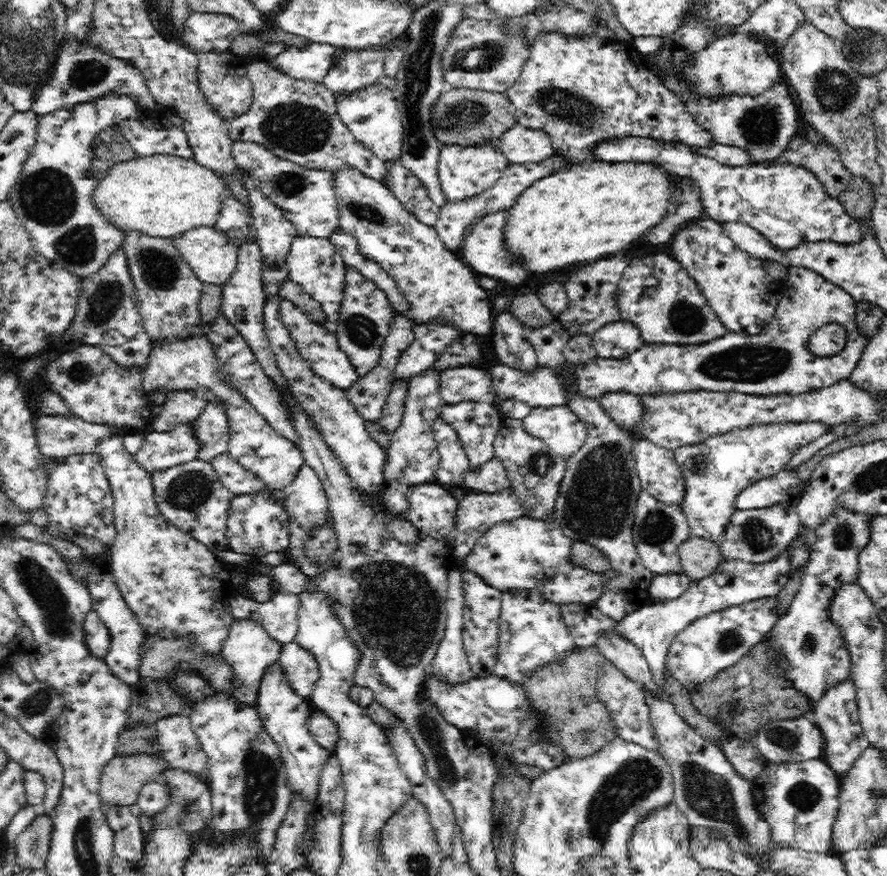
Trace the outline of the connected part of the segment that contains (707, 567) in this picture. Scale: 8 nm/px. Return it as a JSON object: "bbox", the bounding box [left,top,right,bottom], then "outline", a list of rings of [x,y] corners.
{"bbox":[679,537,724,581],"outline":[[[698,537],[682,542],[679,553],[683,573],[696,581],[710,576],[724,560],[718,544]]]}

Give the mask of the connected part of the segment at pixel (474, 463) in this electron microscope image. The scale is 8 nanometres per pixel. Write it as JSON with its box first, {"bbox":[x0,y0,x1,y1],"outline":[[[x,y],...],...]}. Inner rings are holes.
{"bbox":[439,401,506,472],"outline":[[[464,401],[458,404],[442,404],[439,408],[439,414],[446,423],[453,426],[459,439],[465,447],[465,453],[470,461],[470,468],[477,472],[485,462],[495,457],[494,443],[498,437],[498,432],[506,416],[499,409],[498,404],[485,402]]]}

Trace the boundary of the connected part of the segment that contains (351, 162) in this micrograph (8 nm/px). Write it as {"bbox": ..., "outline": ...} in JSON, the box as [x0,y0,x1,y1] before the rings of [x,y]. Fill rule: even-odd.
{"bbox":[227,60,387,182],"outline":[[[264,60],[250,63],[247,75],[253,84],[253,101],[244,114],[227,121],[228,134],[233,141],[254,141],[268,148],[276,156],[307,169],[332,172],[336,168],[349,165],[354,170],[360,170],[370,178],[383,182],[387,175],[387,161],[380,160],[361,141],[356,140],[338,116],[335,94],[331,93],[323,82],[298,80],[286,76],[283,72],[273,70]]]}

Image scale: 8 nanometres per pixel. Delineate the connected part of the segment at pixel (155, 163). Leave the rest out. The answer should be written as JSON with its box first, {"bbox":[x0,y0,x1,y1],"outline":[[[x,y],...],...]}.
{"bbox":[91,154,226,238],"outline":[[[157,154],[119,162],[99,176],[99,182],[91,191],[91,202],[98,212],[125,233],[148,234],[152,238],[168,238],[182,235],[200,226],[214,227],[222,200],[226,195],[226,184],[222,176],[200,165],[194,158],[186,159],[173,154]]]}

